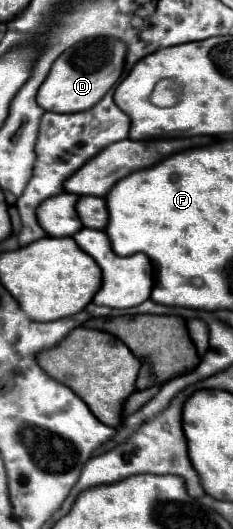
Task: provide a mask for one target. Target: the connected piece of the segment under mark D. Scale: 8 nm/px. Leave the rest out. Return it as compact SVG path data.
M98 37L78 43L64 51L52 65L46 81L40 85L36 101L44 111L54 113L78 113L94 107L120 79L126 57L126 45L118 39Z

